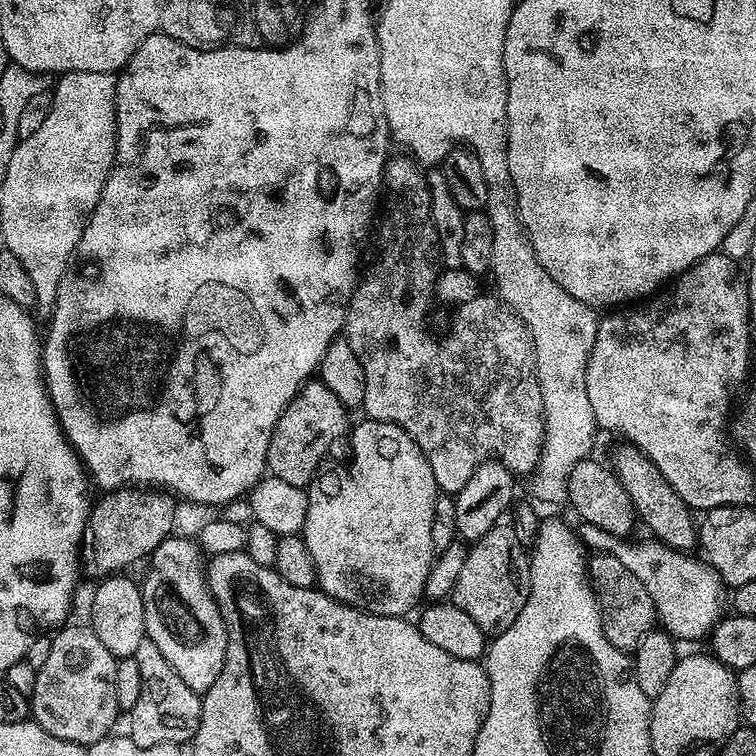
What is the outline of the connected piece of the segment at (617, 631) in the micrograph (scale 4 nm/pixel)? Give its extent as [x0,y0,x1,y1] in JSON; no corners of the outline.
[586,553,658,654]

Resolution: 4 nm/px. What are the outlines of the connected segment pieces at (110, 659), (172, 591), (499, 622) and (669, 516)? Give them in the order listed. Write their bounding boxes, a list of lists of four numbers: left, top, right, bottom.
[[30,624,120,746],[142,534,226,693],[450,522,530,638],[615,443,698,553]]

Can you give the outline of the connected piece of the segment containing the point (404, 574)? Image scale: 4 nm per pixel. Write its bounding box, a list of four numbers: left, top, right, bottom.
[302,419,438,617]

